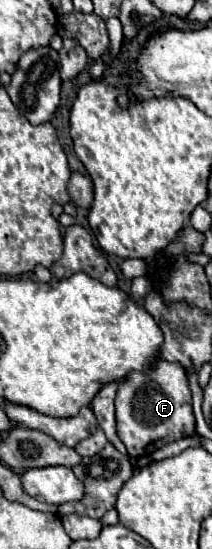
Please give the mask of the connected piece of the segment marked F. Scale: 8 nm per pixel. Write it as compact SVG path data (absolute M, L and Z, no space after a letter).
M157 360L157 368L153 368L153 372L133 372L133 376L117 388L115 420L117 436L133 458L149 456L165 444L193 436L195 418L187 372L181 372L179 364L165 364L165 360Z

